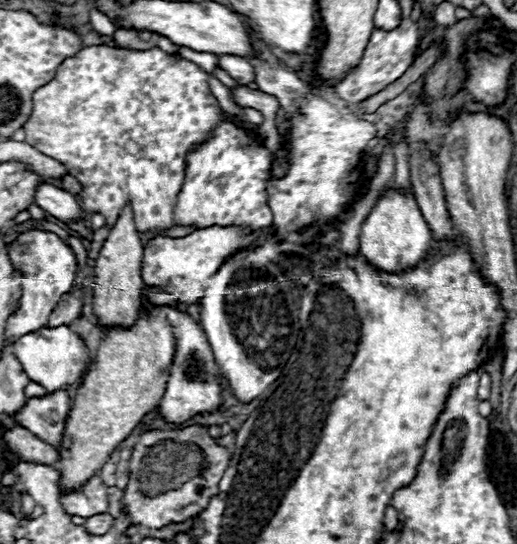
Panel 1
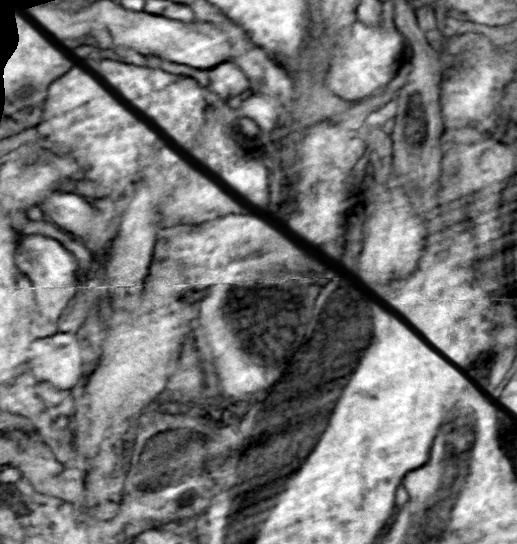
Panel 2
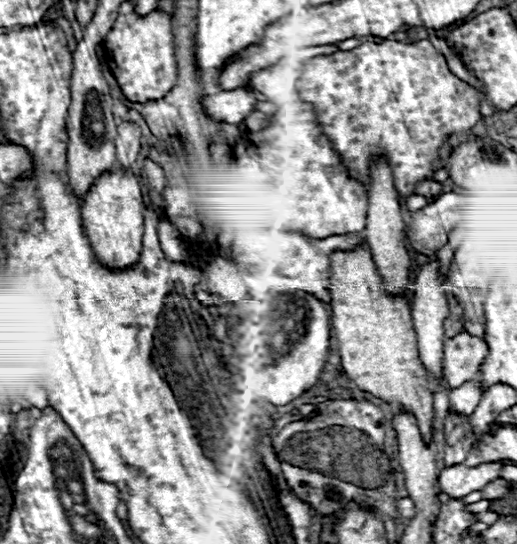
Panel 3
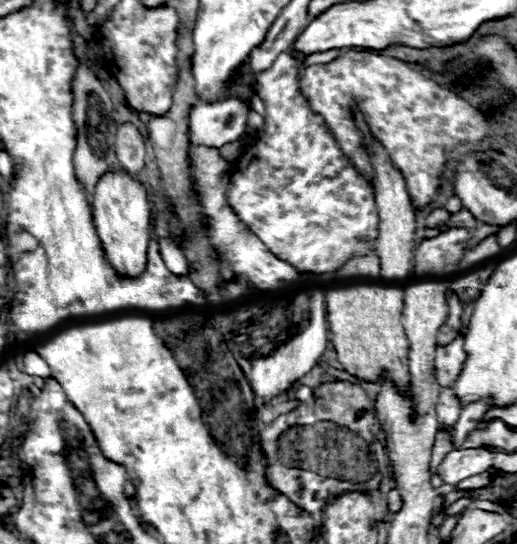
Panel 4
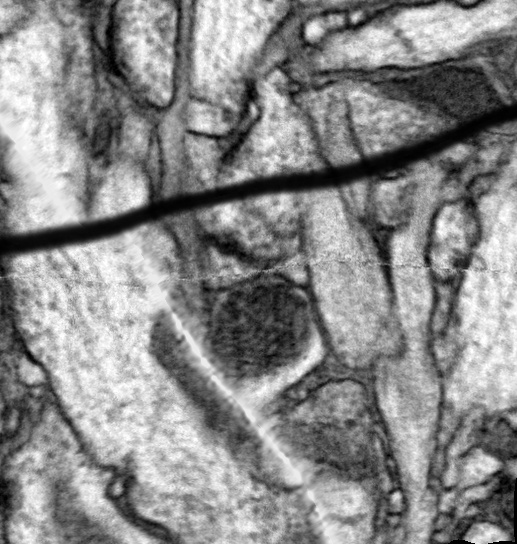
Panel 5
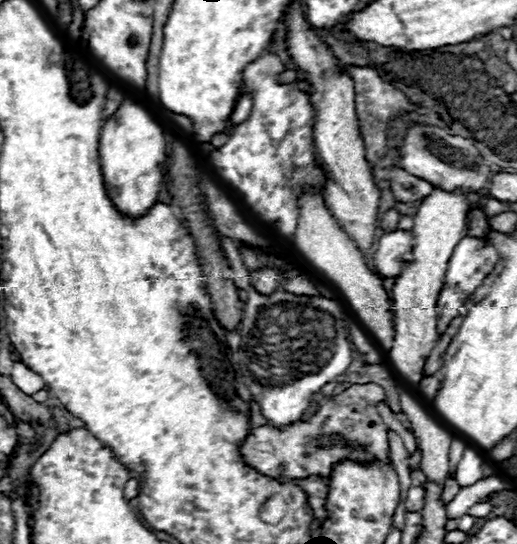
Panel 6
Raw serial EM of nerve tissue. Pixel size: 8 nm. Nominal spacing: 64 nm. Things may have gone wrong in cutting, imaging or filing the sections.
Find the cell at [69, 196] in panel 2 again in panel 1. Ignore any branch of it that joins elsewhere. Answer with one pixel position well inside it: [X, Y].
[64, 207]

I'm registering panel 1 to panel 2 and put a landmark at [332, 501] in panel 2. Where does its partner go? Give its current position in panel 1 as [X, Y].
[325, 516]

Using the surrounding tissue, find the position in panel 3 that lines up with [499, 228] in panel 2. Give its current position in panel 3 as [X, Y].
[10, 228]

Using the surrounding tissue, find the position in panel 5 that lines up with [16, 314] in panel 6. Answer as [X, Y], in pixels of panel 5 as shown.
[19, 303]

